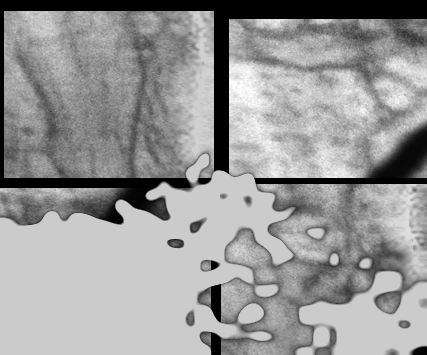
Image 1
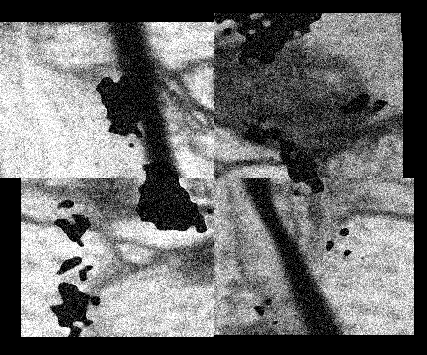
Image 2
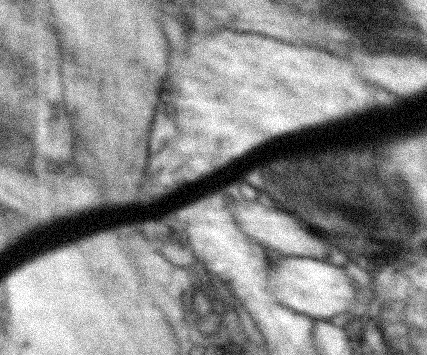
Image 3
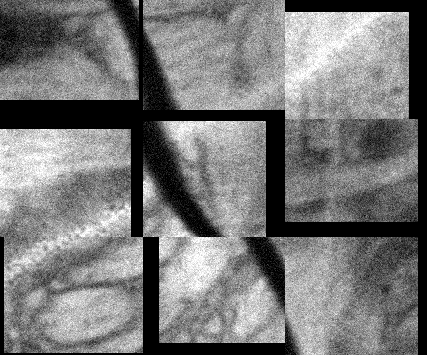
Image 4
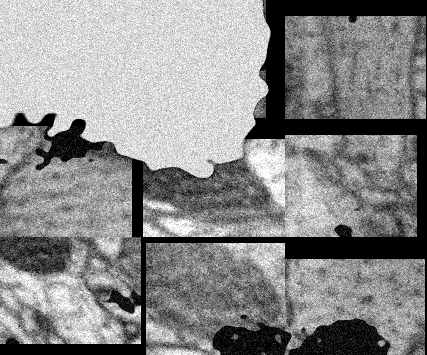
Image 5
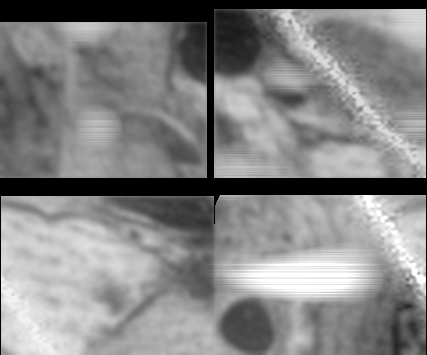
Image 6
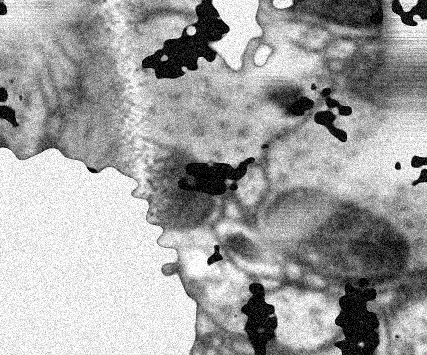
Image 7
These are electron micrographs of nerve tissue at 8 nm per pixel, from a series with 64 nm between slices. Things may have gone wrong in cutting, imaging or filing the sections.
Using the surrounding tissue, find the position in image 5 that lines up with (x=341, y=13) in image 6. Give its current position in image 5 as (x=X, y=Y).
(x=11, y=235)

